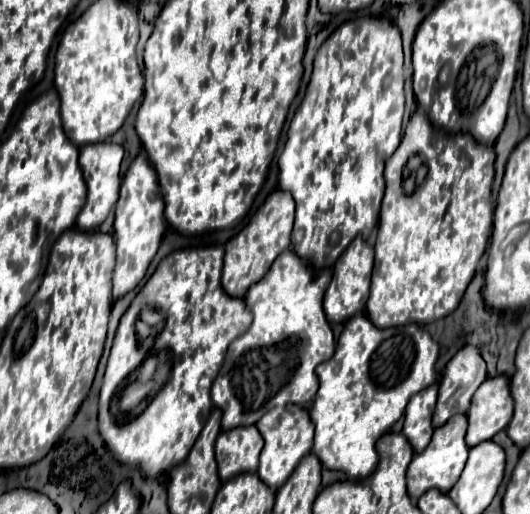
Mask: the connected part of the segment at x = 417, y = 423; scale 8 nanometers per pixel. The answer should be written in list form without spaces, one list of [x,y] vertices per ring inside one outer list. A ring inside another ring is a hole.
[[[428,386],[426,390],[414,394],[406,406],[404,414],[404,436],[414,446],[416,452],[422,452],[432,440],[432,412],[436,406],[438,386]]]

